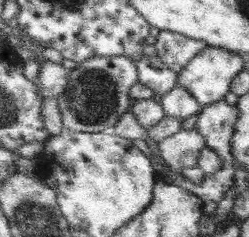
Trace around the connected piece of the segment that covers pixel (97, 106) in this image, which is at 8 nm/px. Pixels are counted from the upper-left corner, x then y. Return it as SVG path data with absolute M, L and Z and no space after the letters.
M92 57L70 69L66 92L58 98L63 128L76 132L112 131L134 103L131 90L139 83L137 61L128 57Z

